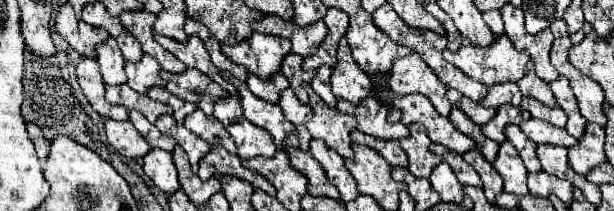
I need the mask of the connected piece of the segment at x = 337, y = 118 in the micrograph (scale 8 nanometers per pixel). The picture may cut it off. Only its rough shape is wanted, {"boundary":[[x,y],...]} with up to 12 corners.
{"boundary":[[304,88],[314,110],[308,122],[312,138],[350,158],[352,114],[340,114]]}

